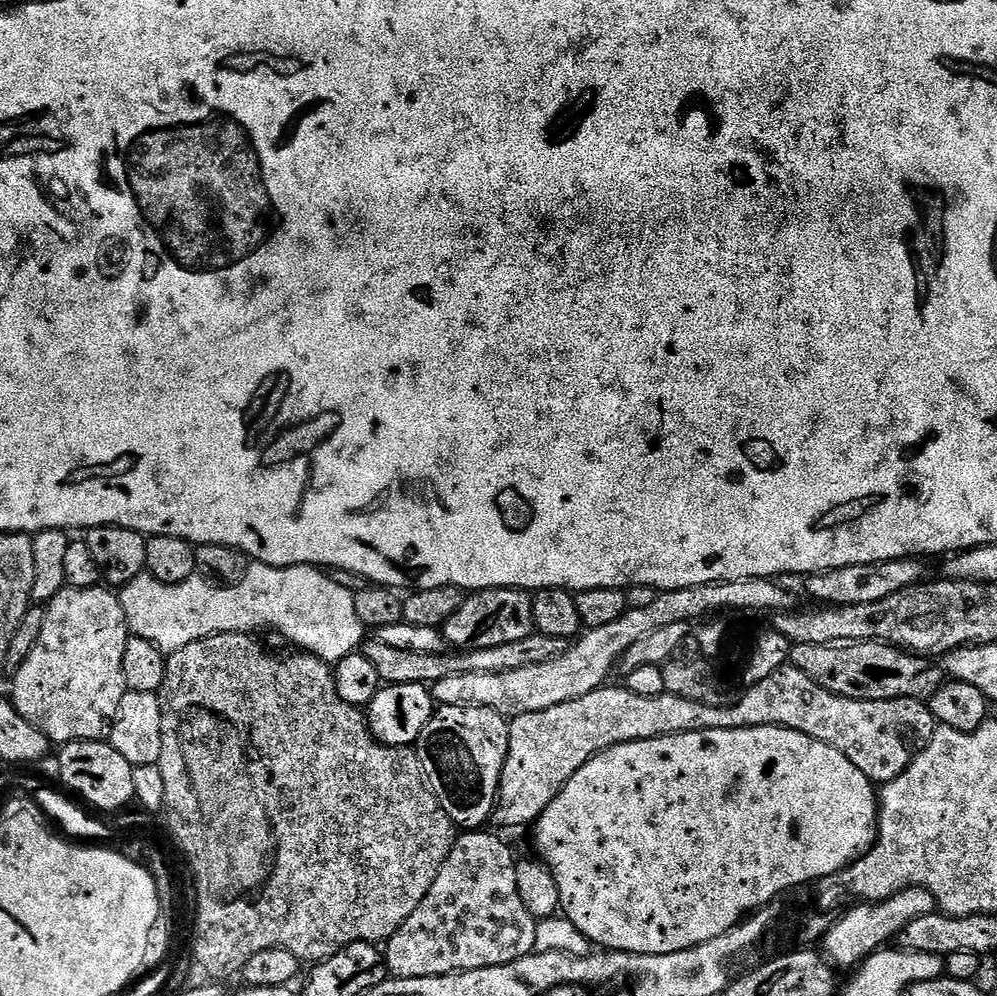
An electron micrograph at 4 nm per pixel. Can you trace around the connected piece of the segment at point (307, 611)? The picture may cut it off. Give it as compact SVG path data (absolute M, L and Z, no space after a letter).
M252 562L242 582L227 586L200 579L204 578L167 584L145 574L119 589L129 633L146 638L146 642L154 642L154 646L171 654L182 650L182 646L190 646L190 642L218 634L260 634L263 628L273 628L290 643L297 644L300 647L297 649L318 657L329 666L353 655L365 643L366 629L358 622L354 611L356 593L337 586L327 571L311 564L279 568Z

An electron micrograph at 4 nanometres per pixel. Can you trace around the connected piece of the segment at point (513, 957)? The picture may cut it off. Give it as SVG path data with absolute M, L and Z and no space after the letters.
M464 830L456 837L456 844L450 850L446 862L438 870L438 878L434 878L434 886L430 886L430 894L422 898L422 906L414 910L398 930L386 941L386 963L389 973L395 979L405 980L406 978L430 978L431 976L449 976L455 972L469 972L470 970L482 970L486 966L506 966L506 962L518 962L518 958L526 958L536 951L536 925L537 921L522 906L522 898L518 894L518 878L516 877L517 857L512 857L512 852L495 836L495 831L489 830Z

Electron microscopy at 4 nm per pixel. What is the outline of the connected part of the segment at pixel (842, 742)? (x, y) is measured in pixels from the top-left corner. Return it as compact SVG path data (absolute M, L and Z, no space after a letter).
M785 666L780 671L770 674L770 678L766 678L763 682L751 685L747 689L748 693L741 695L734 706L729 708L715 708L714 706L702 706L702 702L686 702L686 698L678 698L669 692L663 692L660 696L654 698L642 698L640 694L634 694L626 686L620 688L612 688L613 686L605 686L594 690L590 694L586 694L582 698L574 698L574 702L562 702L562 706L550 706L550 710L538 710L534 714L522 714L515 717L511 721L508 729L508 757L504 763L502 770L502 778L500 779L500 795L496 797L496 810L494 813L494 824L497 829L500 828L524 828L535 825L536 820L550 806L550 802L554 802L556 795L560 793L566 786L566 782L570 782L570 778L574 778L574 774L578 774L578 770L582 770L582 766L586 766L586 762L590 762L590 758L594 758L600 752L605 752L608 748L613 748L615 744L625 744L626 742L634 742L635 740L649 740L650 738L658 738L659 736L673 736L674 734L686 734L687 732L697 732L698 730L734 730L735 728L757 728L758 726L774 726L775 728L789 728L790 730L798 730L802 734L806 734L810 738L814 738L818 742L826 742L826 746L834 746L834 750L838 750L842 754L846 754L846 758L850 758L850 762L854 762L854 766L858 766L858 770L862 770L862 774L866 774L866 778L870 778L873 784L883 786L889 784L894 778L901 776L904 771L912 765L912 760L921 752L924 747L932 740L932 735L936 733L936 719L932 717L931 710L928 709L927 703L922 700L855 700L854 698L846 698L834 694L830 690L826 690L822 686L818 686L818 682L814 682L814 678L810 678L801 668Z

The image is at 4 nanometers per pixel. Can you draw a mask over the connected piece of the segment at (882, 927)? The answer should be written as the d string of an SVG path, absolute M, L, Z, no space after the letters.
M907 888L890 899L880 900L876 904L862 902L853 905L852 909L833 923L822 941L822 952L829 964L837 969L852 968L859 969L868 957L881 951L885 946L899 937L910 922L915 922L918 918L926 918L926 914L937 911L936 900L932 892L925 888Z

